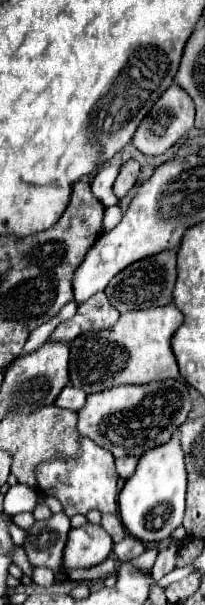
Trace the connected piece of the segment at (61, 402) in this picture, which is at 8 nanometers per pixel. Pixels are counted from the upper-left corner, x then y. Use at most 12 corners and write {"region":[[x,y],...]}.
{"region":[[64,387],[56,405],[72,411],[82,409],[86,393]]}

